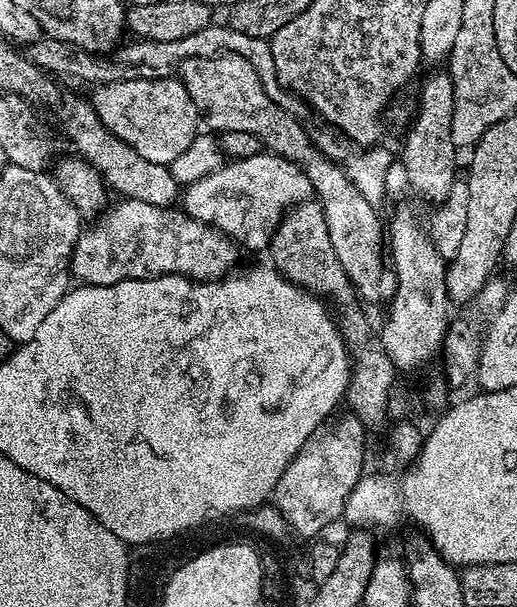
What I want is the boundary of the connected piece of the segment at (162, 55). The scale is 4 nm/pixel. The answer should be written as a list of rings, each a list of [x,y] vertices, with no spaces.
[[[211,23],[207,27],[203,27],[203,31],[195,31],[195,35],[187,35],[187,39],[175,39],[171,43],[155,43],[154,41],[133,39],[130,40],[131,43],[129,46],[126,44],[124,47],[118,48],[112,55],[88,53],[79,47],[75,47],[71,43],[63,43],[54,37],[42,36],[40,41],[36,41],[27,46],[27,56],[29,61],[38,65],[46,75],[56,75],[58,78],[74,77],[77,81],[93,81],[92,83],[108,85],[111,81],[134,81],[137,77],[139,79],[147,79],[148,81],[154,81],[160,77],[171,77],[174,76],[175,70],[181,66],[184,61],[192,57],[218,57],[219,55],[227,55],[228,53],[231,55],[239,55],[243,59],[247,59],[247,63],[251,63],[251,67],[255,67],[259,79],[265,84],[265,90],[273,96],[273,101],[276,105],[284,107],[284,109],[297,121],[302,123],[308,122],[308,117],[311,117],[311,110],[308,104],[302,101],[296,93],[286,92],[281,82],[277,80],[275,59],[271,55],[269,41],[263,37],[243,35],[243,31],[230,29],[228,24],[225,23],[221,23],[221,25],[217,24],[218,23]]]

